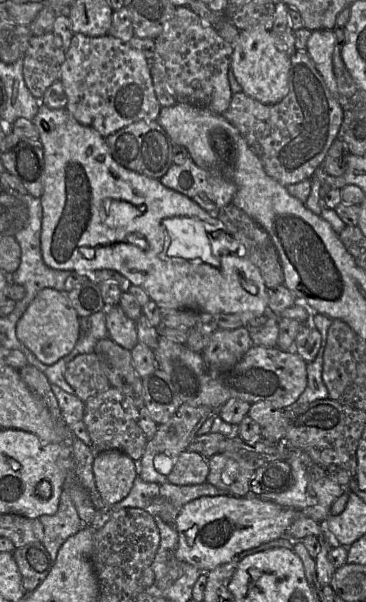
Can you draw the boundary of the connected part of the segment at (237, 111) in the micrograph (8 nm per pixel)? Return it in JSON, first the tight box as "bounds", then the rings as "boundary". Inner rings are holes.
{"bounds":[222,50,344,187],"boundary":[[[297,50],[290,57],[288,93],[280,102],[263,104],[238,92],[222,116],[240,132],[267,175],[286,187],[311,179],[320,168],[340,132],[344,104],[329,91],[307,51]]]}

